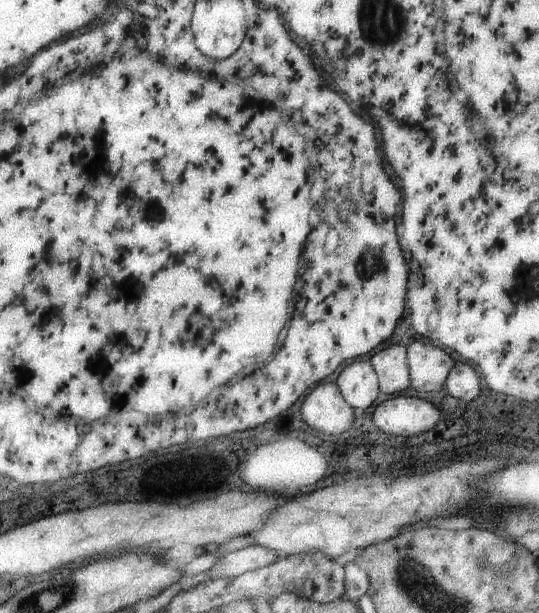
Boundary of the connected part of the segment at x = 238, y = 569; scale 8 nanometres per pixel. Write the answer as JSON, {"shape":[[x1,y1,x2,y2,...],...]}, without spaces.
{"shape":[[251,545,224,556,211,570,212,579,240,576,276,564,281,559,281,553,268,546]]}

